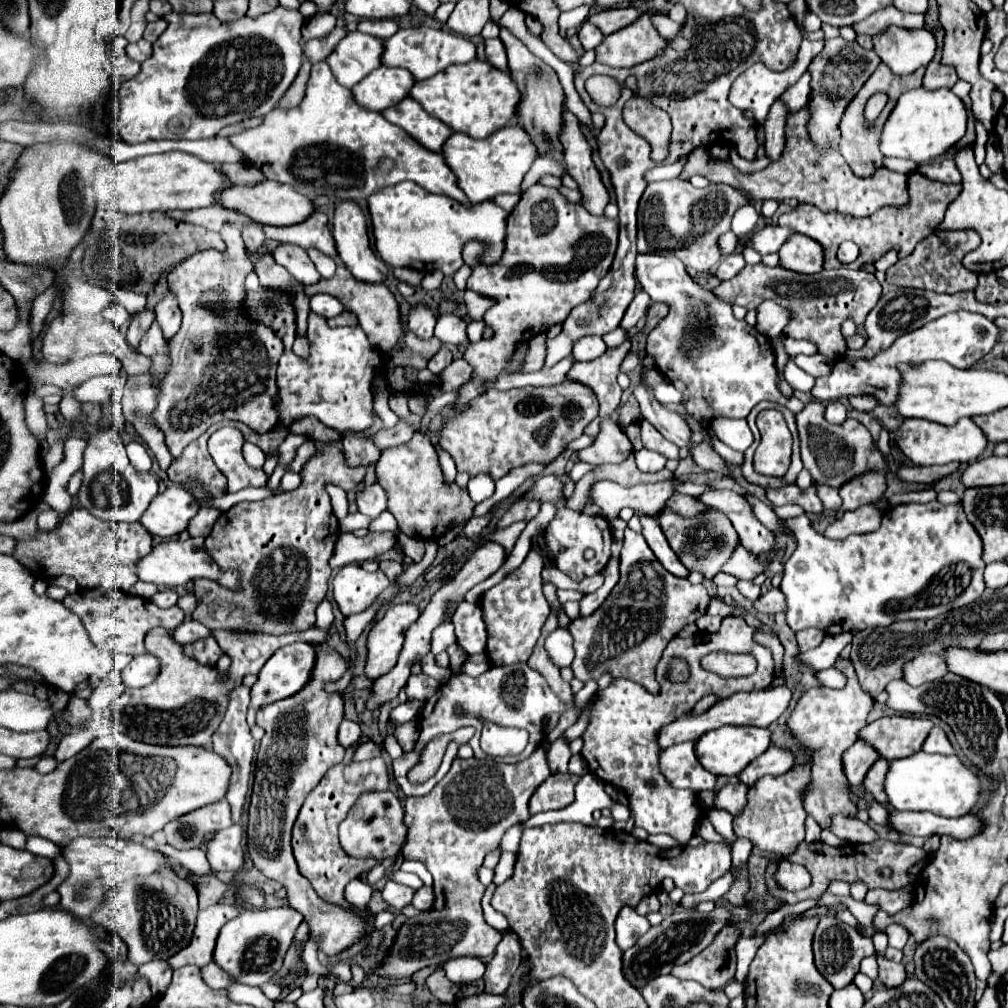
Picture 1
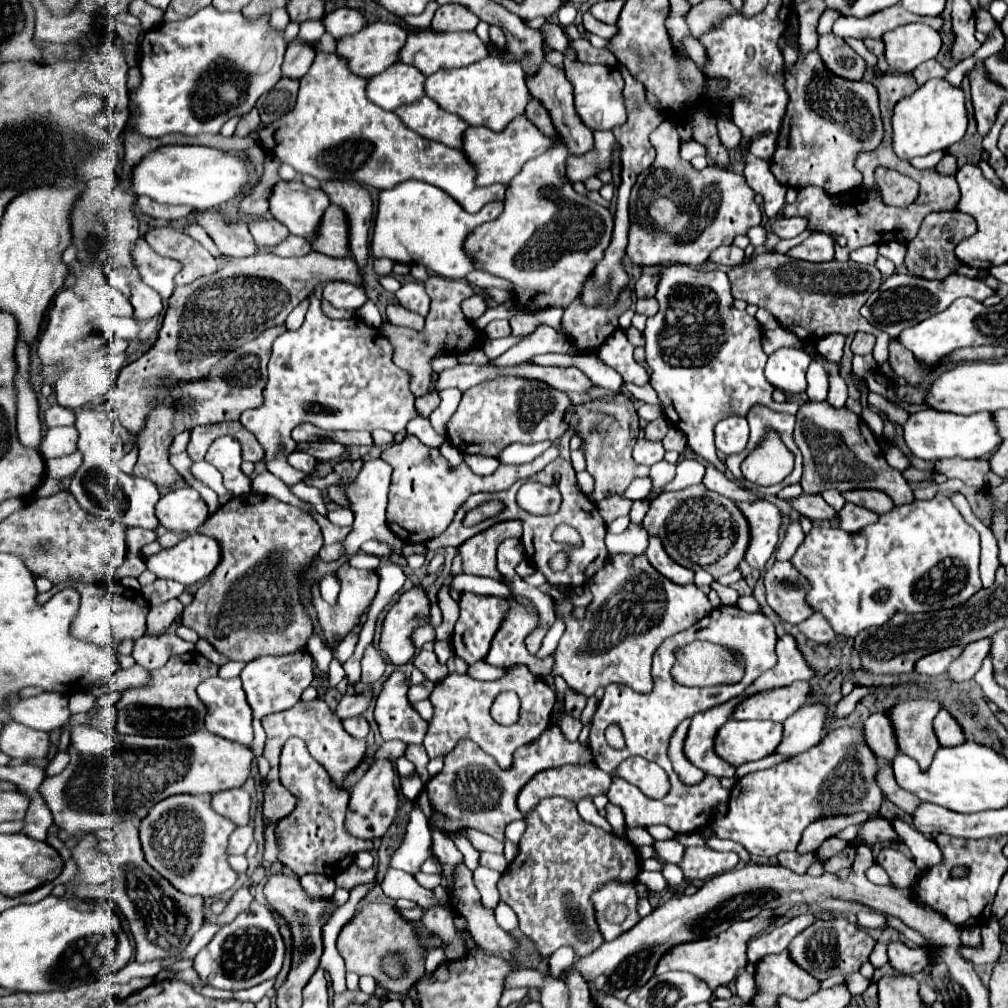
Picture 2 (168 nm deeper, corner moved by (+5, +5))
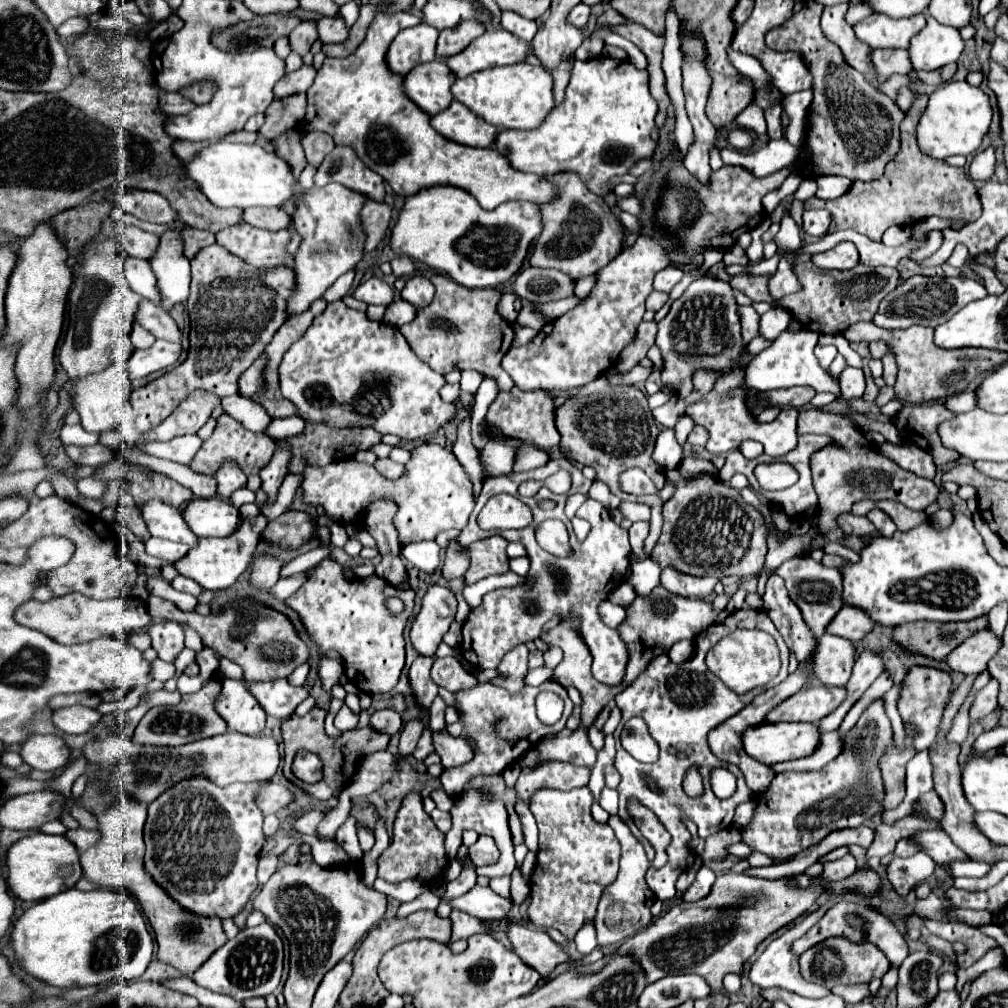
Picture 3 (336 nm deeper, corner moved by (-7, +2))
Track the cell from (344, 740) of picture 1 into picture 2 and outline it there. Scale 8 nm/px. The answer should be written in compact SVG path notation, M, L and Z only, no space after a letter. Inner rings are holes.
M356 716L356 718L348 718L348 722L342 722L344 730L348 734L352 734L354 738L366 738L368 730L370 730L370 724L364 716Z

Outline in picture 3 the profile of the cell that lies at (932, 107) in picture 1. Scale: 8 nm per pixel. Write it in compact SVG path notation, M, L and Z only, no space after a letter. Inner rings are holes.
M948 81L930 95L928 107L918 121L916 139L920 151L936 159L944 159L950 155L970 155L978 149L980 141L988 133L990 119L992 107L988 95L980 87L972 87L966 81Z

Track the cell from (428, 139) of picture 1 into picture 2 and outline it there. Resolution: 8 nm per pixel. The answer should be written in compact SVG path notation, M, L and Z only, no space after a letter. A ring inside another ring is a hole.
M424 96L412 106L400 106L396 114L406 126L410 126L410 130L418 132L420 136L442 142L450 148L462 148L462 134L468 124L456 114L442 110L432 98Z

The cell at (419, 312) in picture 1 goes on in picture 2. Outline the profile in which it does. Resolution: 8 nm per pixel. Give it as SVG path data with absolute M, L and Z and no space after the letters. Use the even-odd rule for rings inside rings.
M406 282L396 292L396 298L398 298L398 302L404 308L408 308L412 312L418 312L422 316L428 314L428 302L430 302L430 298L428 298L428 294L426 294L426 290L424 290L424 286L420 282Z

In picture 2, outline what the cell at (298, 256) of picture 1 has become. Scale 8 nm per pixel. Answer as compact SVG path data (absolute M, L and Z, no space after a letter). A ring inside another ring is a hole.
M266 218L250 220L248 228L250 228L250 234L254 236L254 242L258 246L264 246L264 248L276 246L288 236L288 230L284 230L284 226L274 218L270 218L270 220L266 220Z

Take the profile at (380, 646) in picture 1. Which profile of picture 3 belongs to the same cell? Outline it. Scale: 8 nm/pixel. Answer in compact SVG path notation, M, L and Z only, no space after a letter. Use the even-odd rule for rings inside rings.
M432 585L428 593L422 597L420 613L416 615L410 629L410 641L418 655L434 655L444 633L454 621L454 615L456 615L454 593L446 587Z

